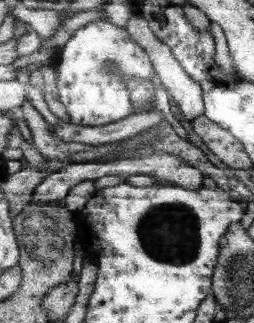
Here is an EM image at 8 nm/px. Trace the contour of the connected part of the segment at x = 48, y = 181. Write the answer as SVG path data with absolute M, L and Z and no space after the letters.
M154 151L152 155L146 155L146 157L136 157L136 159L116 159L116 161L104 161L104 163L70 163L68 167L64 167L62 171L58 173L52 173L50 177L44 179L44 183L40 183L40 187L36 187L36 195L34 195L34 201L38 203L44 203L44 205L50 205L50 203L58 203L60 199L66 199L72 191L72 187L88 181L88 179L100 179L100 177L106 177L106 175L122 175L124 179L128 177L134 177L134 175L150 175L150 177L156 177L160 183L172 183L176 187L188 187L188 189L202 189L202 181L204 181L204 175L200 169L196 169L192 163L172 155L172 153L166 153L166 151Z

